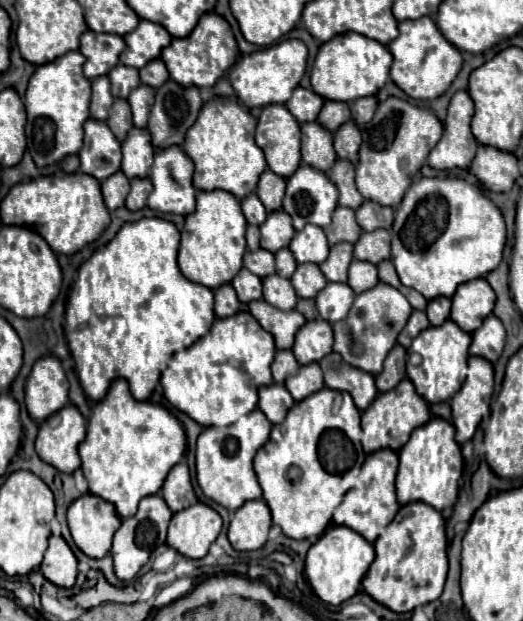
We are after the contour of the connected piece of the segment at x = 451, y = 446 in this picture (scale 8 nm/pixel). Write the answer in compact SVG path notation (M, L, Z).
M433 417L427 425L415 429L411 439L399 451L399 473L397 473L397 501L407 505L411 501L423 501L433 509L449 509L457 501L459 475L463 473L463 457L459 465L459 443L455 441L455 427L439 417Z

